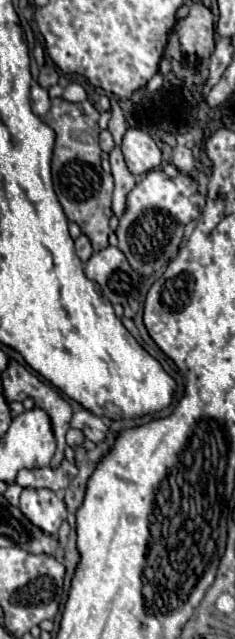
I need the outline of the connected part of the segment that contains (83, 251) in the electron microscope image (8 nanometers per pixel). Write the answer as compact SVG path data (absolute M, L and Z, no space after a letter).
M80 235L80 237L74 241L74 247L76 247L76 255L78 255L84 263L90 259L90 255L92 255L92 251L94 251L86 235Z

